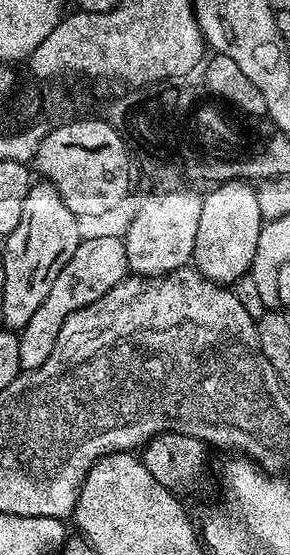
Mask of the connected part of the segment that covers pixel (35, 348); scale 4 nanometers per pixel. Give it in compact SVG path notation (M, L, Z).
M93 235L90 239L89 236L82 238L81 244L75 249L75 253L71 253L71 261L67 261L67 265L63 265L59 277L55 277L55 285L51 285L51 293L47 293L43 305L39 305L39 310L33 314L31 321L27 321L25 328L19 332L21 337L19 357L21 358L22 372L32 373L39 365L43 365L43 361L47 361L47 357L51 357L51 349L55 349L59 329L63 329L63 321L67 321L67 317L71 317L71 313L99 301L99 297L103 297L103 293L115 289L115 285L123 282L129 274L124 238L117 236L116 239L113 235Z

